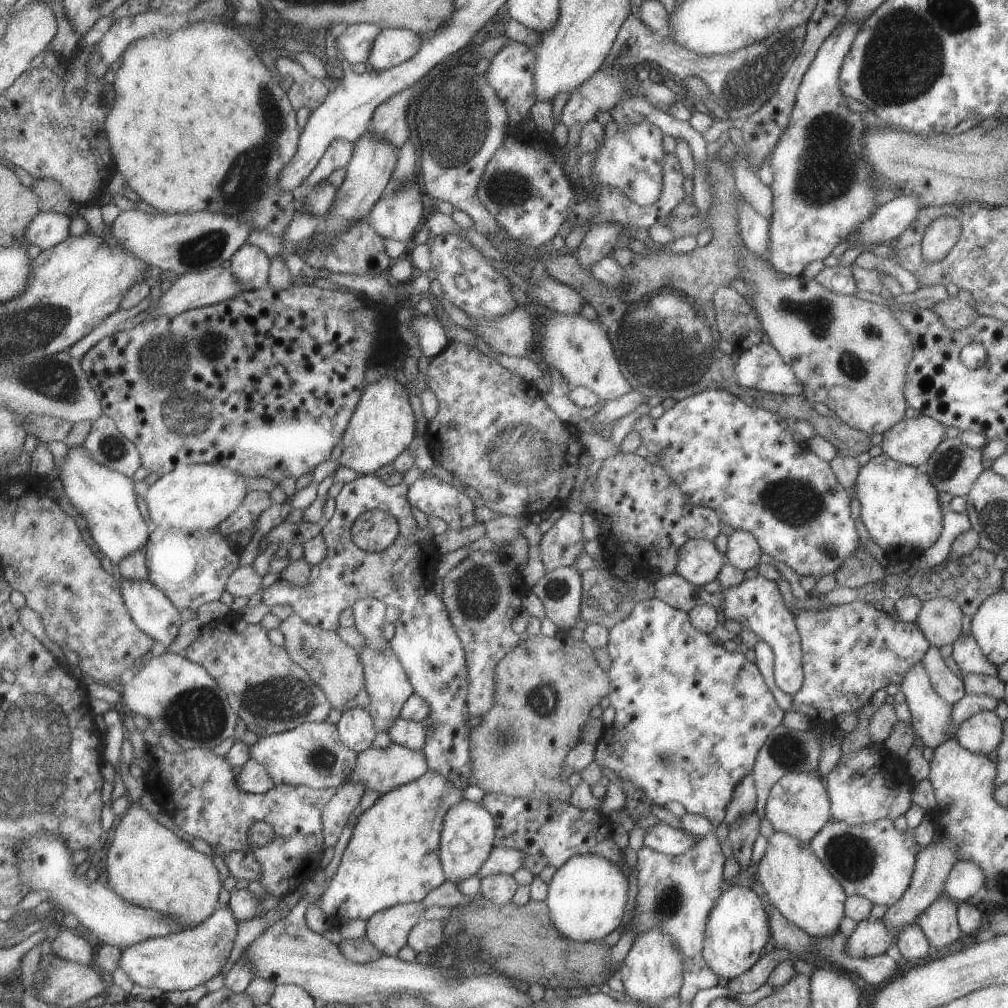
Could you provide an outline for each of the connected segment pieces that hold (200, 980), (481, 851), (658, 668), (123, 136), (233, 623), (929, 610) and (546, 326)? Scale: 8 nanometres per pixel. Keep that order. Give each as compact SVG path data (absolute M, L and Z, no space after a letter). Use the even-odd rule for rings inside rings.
M232 908L217 909L204 923L189 926L180 933L150 938L124 949L120 968L129 978L145 987L162 991L188 991L203 985L223 972L233 944L237 940L239 921Z
M467 799L454 806L446 816L441 841L441 862L447 881L455 884L478 876L483 865L489 860L496 847L496 820L483 804L477 804Z
M654 596L636 602L625 618L608 628L608 643L605 647L611 659L608 670L610 691L606 703L614 708L614 717L608 727L602 727L600 737L595 742L593 761L599 768L601 766L609 768L621 781L629 781L639 787L651 804L663 807L668 802L679 803L686 812L699 814L715 828L724 820L725 809L732 799L733 789L738 780L752 770L759 747L765 742L767 735L782 721L784 715L784 710L779 708L765 686L764 678L756 663L749 662L741 652L729 653L720 644L711 642L705 633L693 628L686 613L671 608L671 605L661 602Z
M200 19L185 28L172 31L157 31L155 34L137 39L127 46L120 58L121 66L115 73L114 96L117 102L113 112L108 116L106 127L112 153L116 162L115 172L119 173L126 184L132 188L140 198L153 208L166 214L194 213L210 210L229 214L245 213L256 224L255 229L265 230L267 233L284 238L284 232L293 220L299 205L295 202L291 192L282 191L276 183L277 176L295 158L300 146L302 132L298 123L298 112L285 90L272 75L270 68L263 64L257 49L240 30L230 23Z
M229 611L228 615L225 616L224 619L214 619L206 625L203 624L201 627L201 635L197 637L186 649L184 649L182 654L190 661L203 665L209 671L209 674L211 674L215 680L218 680L221 688L227 691L231 706L235 709L235 712L238 712L241 720L245 722L247 729L261 736L261 738L292 731L305 723L320 723L327 720L327 718L329 718L329 714L331 714L331 708L334 706L332 705L332 701L329 700L327 693L321 688L321 685L317 684L317 681L313 680L313 677L305 670L305 668L300 664L297 664L296 661L292 659L285 646L277 646L269 640L269 632L263 628L260 623L255 623L249 628L245 628L243 627L243 620L245 620L245 616L242 615L242 611Z
M945 597L923 601L914 623L925 640L935 648L941 648L961 634L962 610L959 605Z
M556 312L548 319L538 319L537 324L540 342L538 360L545 363L549 370L558 370L570 388L587 387L600 398L600 403L632 391L632 385L620 371L608 331L599 321L587 320L580 313Z

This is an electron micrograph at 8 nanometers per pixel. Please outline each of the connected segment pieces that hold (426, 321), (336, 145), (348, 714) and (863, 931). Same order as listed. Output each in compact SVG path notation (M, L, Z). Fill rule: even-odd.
M413 311L410 330L414 331L419 340L419 352L432 359L439 356L450 345L451 340L445 334L445 328L434 316L423 316Z
M338 138L335 139L327 152L323 155L321 162L314 168L314 171L304 180L308 187L315 186L319 182L323 183L340 168L347 168L351 162L356 143L353 141Z
M360 706L342 712L337 728L344 743L358 753L372 747L378 732L372 712Z
M871 917L859 921L846 939L846 951L852 957L885 953L891 944L896 943L894 932L881 919Z

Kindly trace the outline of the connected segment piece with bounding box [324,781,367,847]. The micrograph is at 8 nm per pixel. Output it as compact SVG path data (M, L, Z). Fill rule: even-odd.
M349 781L341 786L337 794L329 801L324 812L325 846L337 846L341 832L345 830L349 816L361 802L366 786L363 783Z

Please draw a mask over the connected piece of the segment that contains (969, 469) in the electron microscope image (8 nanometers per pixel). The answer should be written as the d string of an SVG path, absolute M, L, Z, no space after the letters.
M958 436L942 439L926 460L925 474L938 493L964 497L983 471L980 453L964 445Z

